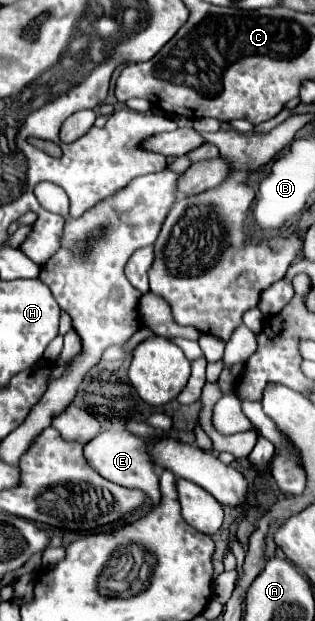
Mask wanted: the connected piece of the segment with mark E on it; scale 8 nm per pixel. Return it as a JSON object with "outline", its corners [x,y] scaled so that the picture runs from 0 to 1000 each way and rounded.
{"outline":[[[343,692],[343,696],[317,696],[305,705],[267,715],[267,738],[337,773],[381,779],[394,786],[444,786],[470,792],[489,812],[502,812],[514,805],[514,795],[502,789],[502,763],[489,760],[470,725],[457,721],[463,715],[451,712],[451,705],[419,702],[413,696],[394,692]]]}

